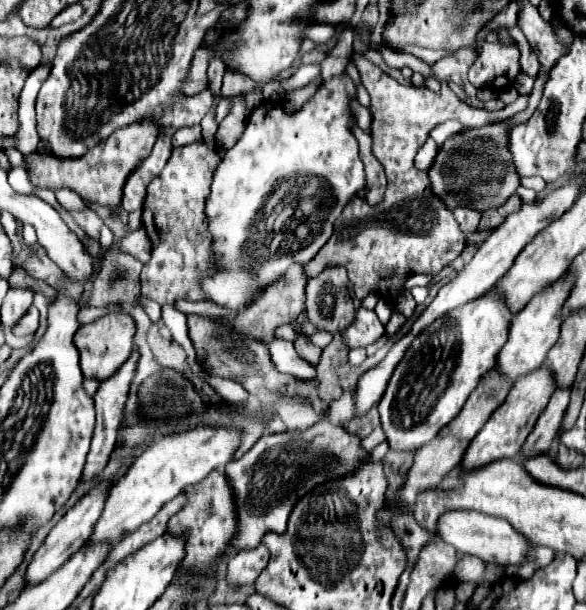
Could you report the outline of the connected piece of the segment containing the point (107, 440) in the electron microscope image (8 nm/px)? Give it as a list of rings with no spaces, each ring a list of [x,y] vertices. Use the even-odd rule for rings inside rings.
[[[133,349],[131,357],[109,379],[101,381],[101,385],[99,385],[95,397],[93,397],[95,399],[95,411],[97,411],[97,423],[95,423],[87,463],[85,463],[85,469],[83,469],[83,479],[91,479],[91,477],[99,475],[105,469],[107,461],[109,461],[109,455],[111,455],[111,451],[115,447],[115,441],[117,441],[117,435],[119,435],[119,427],[123,423],[123,409],[125,409],[125,403],[127,403],[127,393],[129,393],[131,381],[135,377],[137,359],[139,359],[139,353],[137,353],[137,349]]]

